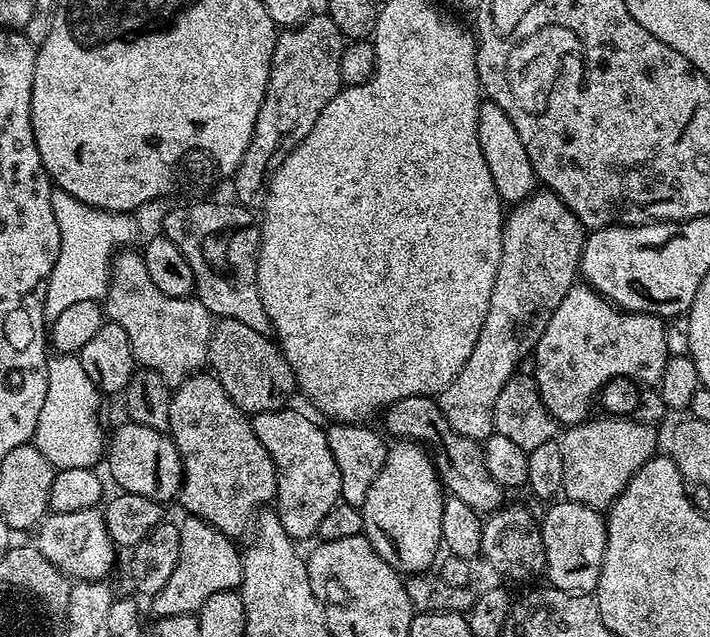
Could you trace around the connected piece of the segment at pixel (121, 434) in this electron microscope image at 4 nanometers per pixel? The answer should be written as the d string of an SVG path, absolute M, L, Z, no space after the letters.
M123 422L116 429L111 429L110 439L106 444L106 464L112 480L120 492L140 494L143 498L166 502L175 501L180 495L180 483L184 481L184 467L178 446L168 432L150 430L131 422Z

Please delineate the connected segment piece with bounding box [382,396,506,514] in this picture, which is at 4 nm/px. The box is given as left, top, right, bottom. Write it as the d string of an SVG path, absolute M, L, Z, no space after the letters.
M433 397L402 398L384 409L382 419L385 433L393 432L400 440L412 440L428 449L448 496L462 498L466 506L481 514L491 514L505 503L505 493L486 468L483 447L477 441L458 434L458 430L446 422L439 403Z

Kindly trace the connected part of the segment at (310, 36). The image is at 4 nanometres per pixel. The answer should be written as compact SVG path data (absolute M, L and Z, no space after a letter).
M316 12L295 28L281 31L276 37L274 54L270 62L270 78L266 86L266 94L262 98L262 110L258 110L258 118L254 122L254 134L250 138L250 146L246 146L246 154L242 162L231 173L232 188L236 191L235 203L245 208L255 209L256 204L263 205L268 194L268 184L276 165L281 164L314 130L314 122L318 122L318 114L326 110L326 106L340 93L340 63L346 39L334 25L333 20L324 12Z

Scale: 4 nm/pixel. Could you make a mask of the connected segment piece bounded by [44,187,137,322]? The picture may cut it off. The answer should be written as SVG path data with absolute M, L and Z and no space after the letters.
M53 187L50 206L54 206L54 222L58 222L60 249L44 299L44 319L48 322L56 320L58 314L74 306L74 302L86 302L107 294L108 280L112 276L112 257L121 246L131 245L128 243L136 236L137 218L127 212L95 208L57 187Z

